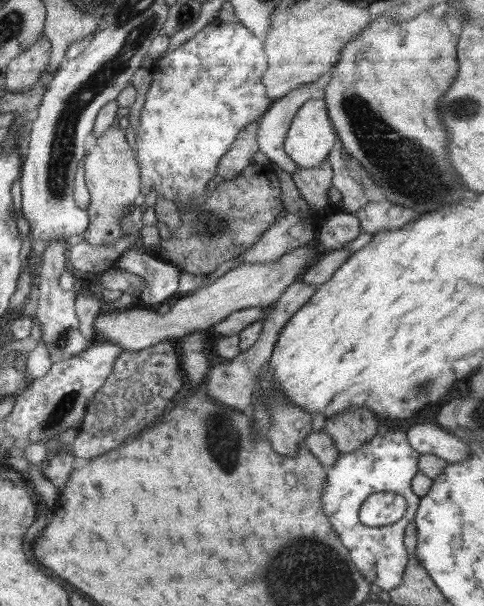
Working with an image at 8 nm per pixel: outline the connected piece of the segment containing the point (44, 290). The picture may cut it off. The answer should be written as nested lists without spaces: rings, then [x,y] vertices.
[[[65,237],[54,238],[51,242],[45,242],[45,245],[40,262],[37,265],[37,292],[33,296],[33,298],[37,298],[37,309],[33,318],[39,323],[42,342],[44,342],[49,353],[51,362],[55,363],[80,356],[84,350],[90,347],[92,342],[85,338],[84,334],[81,334],[80,322],[75,310],[76,297],[82,288],[80,288],[79,283],[70,290],[63,290],[60,285],[60,276],[67,266],[67,252],[69,251]]]

